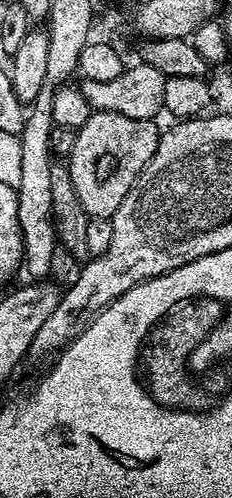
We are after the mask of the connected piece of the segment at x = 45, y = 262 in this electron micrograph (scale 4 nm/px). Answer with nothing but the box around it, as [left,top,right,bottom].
[16,80,59,281]

